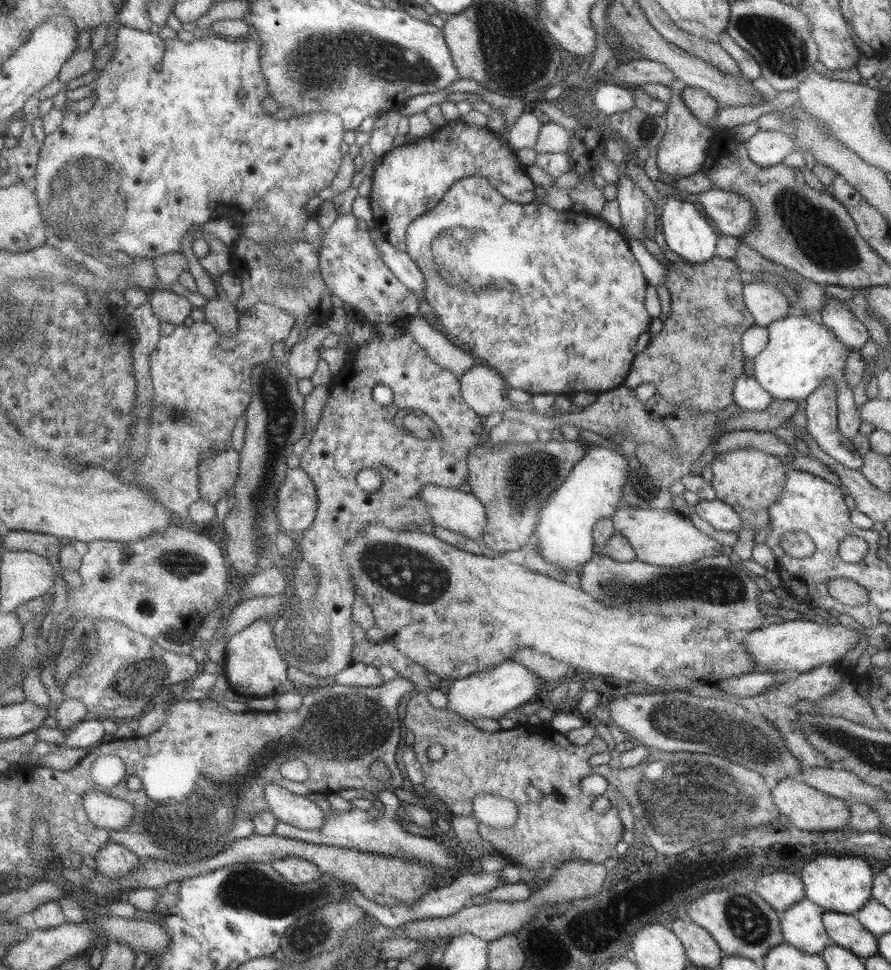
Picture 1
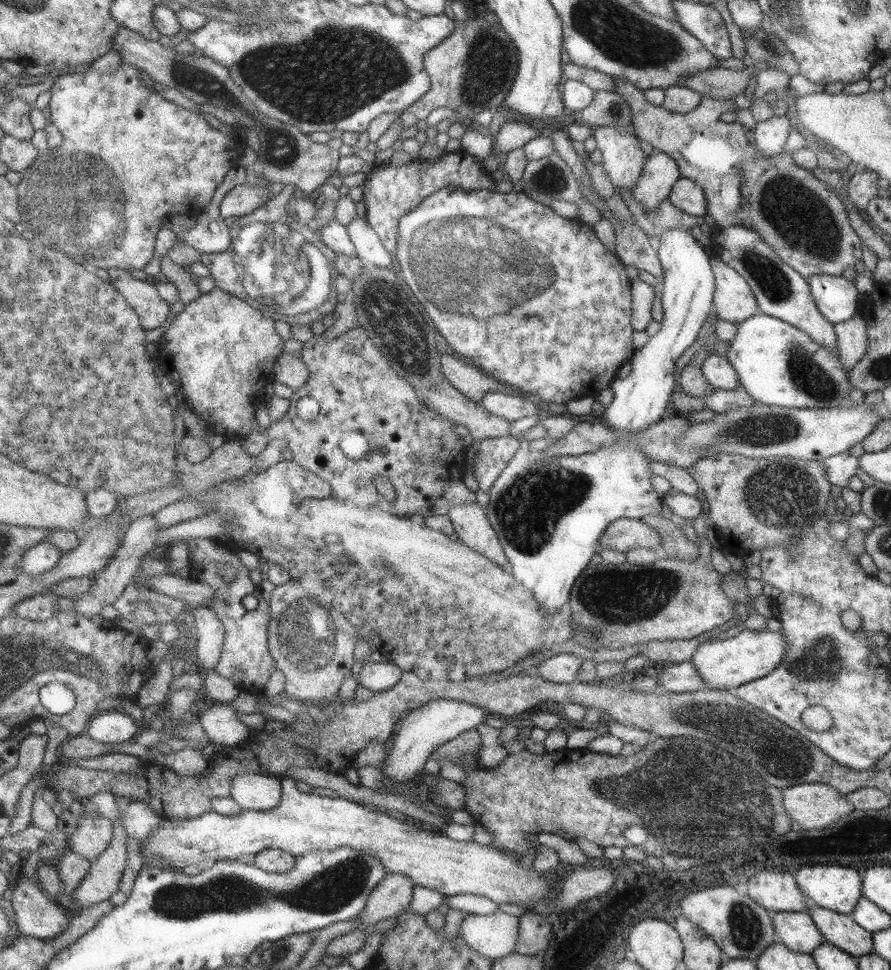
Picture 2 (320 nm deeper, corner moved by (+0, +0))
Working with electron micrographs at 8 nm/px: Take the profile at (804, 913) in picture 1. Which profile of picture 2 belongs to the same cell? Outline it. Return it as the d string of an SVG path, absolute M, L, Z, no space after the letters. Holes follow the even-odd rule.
M768 912L777 942L793 952L810 954L823 940L807 912Z

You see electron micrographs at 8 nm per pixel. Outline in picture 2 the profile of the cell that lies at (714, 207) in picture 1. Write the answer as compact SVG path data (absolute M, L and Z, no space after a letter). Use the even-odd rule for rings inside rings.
M677 178L669 191L668 199L675 208L691 216L703 217L707 214L703 190L688 178Z

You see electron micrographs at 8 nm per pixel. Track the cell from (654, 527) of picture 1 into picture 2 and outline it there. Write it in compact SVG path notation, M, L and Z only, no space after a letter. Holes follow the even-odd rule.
M618 518L610 522L598 538L599 549L619 550L627 553L632 548L657 549L658 534L646 523L632 518Z

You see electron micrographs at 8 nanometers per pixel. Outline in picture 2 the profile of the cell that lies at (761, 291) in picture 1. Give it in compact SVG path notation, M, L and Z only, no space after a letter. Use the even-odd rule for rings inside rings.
M715 257L709 259L709 264L714 276L716 318L736 323L760 312L752 290L740 274Z

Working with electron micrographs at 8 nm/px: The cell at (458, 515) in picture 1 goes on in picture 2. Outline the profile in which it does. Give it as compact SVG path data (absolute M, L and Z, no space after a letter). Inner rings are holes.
M476 502L452 506L446 514L458 536L457 540L501 567L506 562L502 546L491 528L484 509Z

